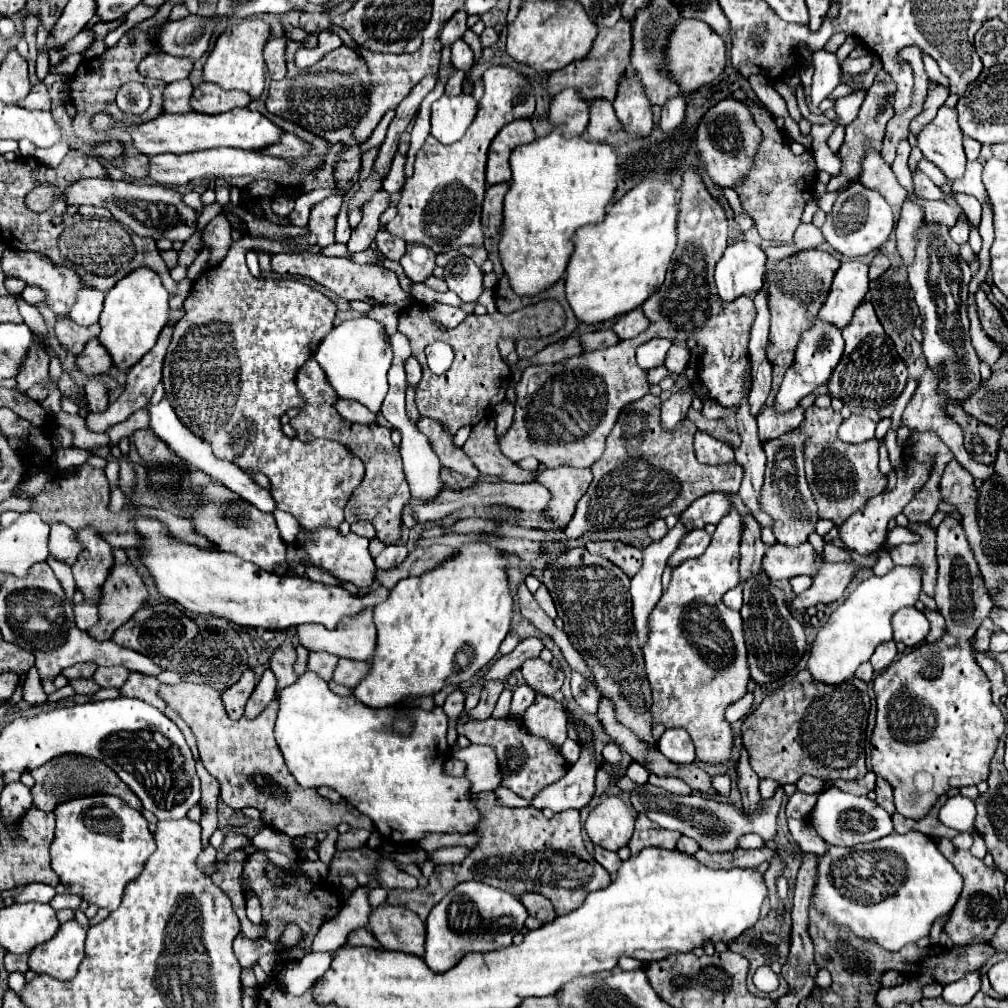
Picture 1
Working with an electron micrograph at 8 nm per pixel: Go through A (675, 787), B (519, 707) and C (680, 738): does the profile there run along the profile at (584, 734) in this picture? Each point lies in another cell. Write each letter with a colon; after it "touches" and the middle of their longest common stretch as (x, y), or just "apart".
A: apart
B: apart
C: apart

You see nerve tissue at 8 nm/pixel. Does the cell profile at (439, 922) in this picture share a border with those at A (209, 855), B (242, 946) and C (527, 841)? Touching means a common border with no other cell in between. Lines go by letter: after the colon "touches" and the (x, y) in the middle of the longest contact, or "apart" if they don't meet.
A: apart
B: apart
C: touches (471, 880)

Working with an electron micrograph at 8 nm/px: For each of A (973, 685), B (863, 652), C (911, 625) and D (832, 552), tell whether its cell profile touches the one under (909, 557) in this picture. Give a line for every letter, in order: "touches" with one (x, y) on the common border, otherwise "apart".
A: touches (937, 563)
B: touches (914, 566)
C: apart
D: apart

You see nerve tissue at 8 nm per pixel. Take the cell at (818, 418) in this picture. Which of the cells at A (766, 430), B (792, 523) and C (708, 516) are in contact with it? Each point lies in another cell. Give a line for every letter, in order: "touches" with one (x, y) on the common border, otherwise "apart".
A: touches (801, 420)
B: touches (804, 473)
C: apart

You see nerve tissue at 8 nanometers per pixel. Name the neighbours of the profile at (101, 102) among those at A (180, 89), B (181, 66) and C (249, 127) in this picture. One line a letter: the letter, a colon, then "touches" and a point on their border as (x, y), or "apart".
A: touches (162, 97)
B: touches (144, 75)
C: touches (144, 121)

